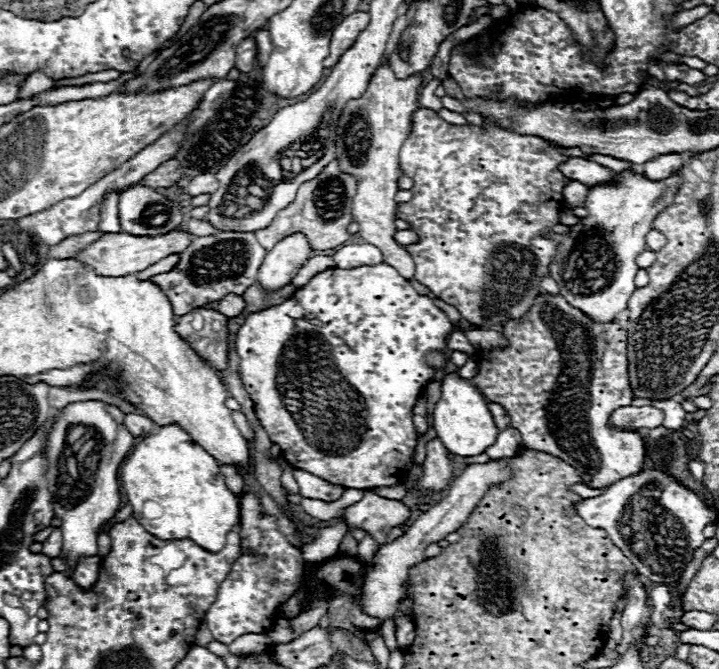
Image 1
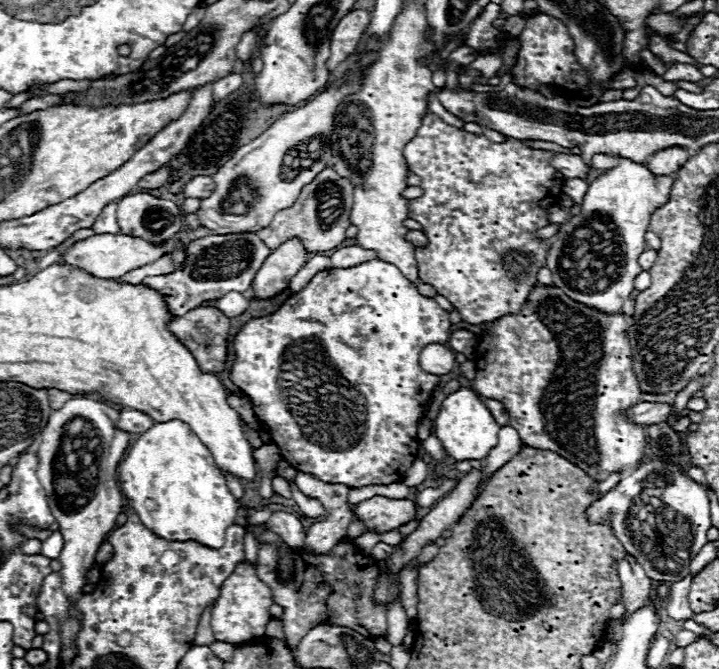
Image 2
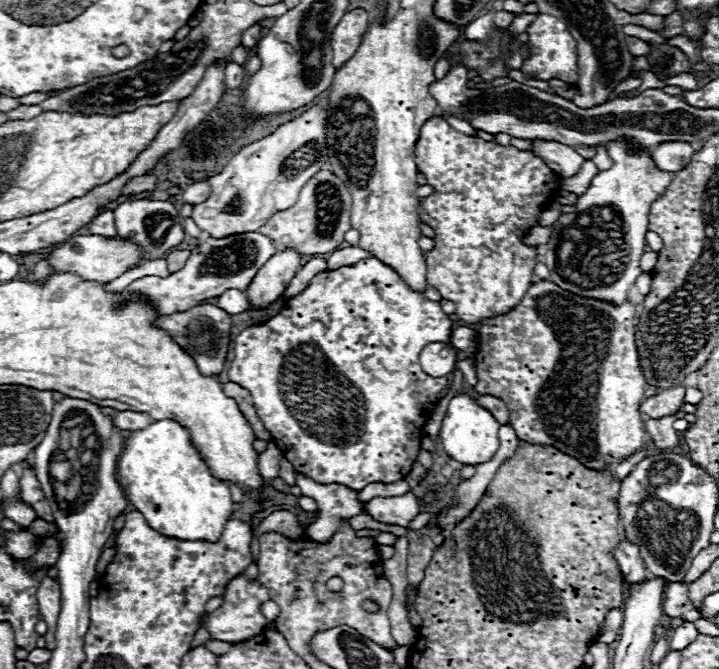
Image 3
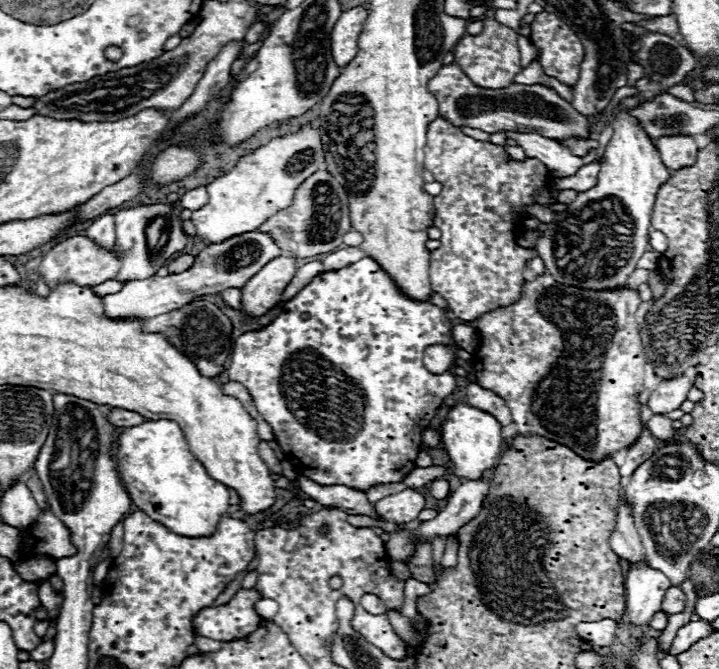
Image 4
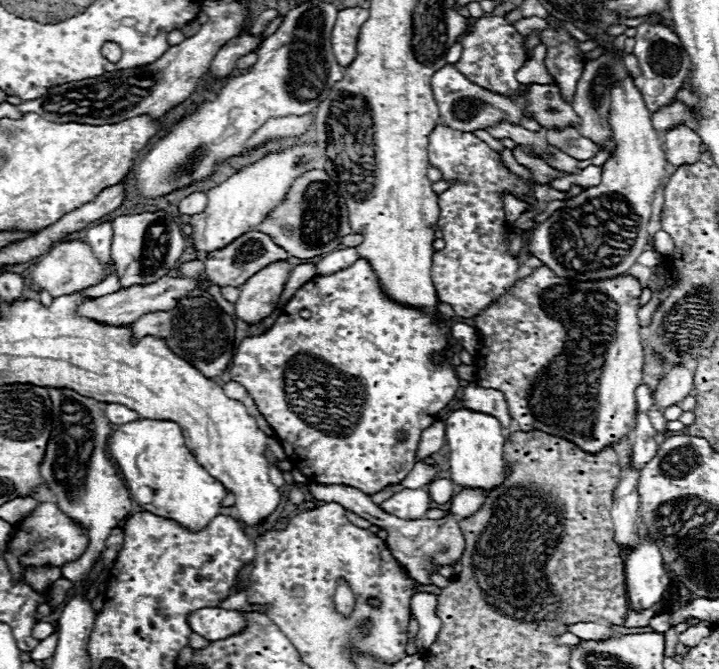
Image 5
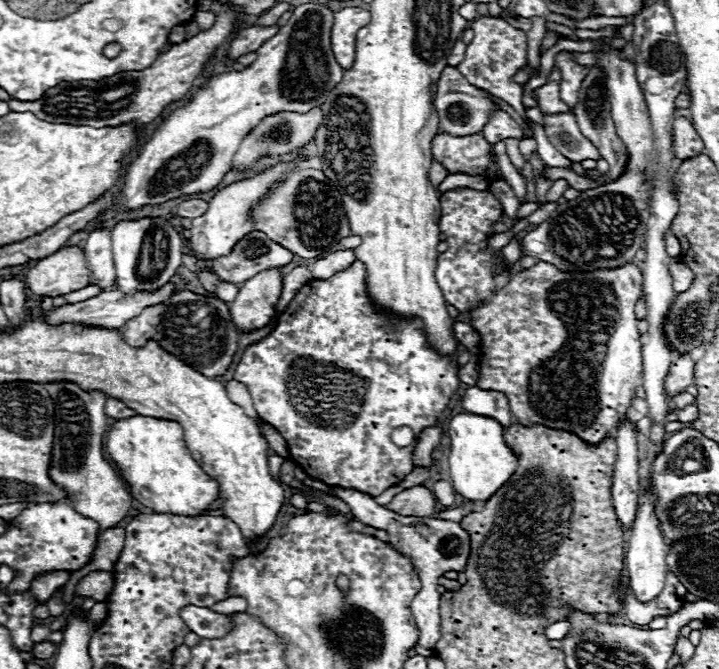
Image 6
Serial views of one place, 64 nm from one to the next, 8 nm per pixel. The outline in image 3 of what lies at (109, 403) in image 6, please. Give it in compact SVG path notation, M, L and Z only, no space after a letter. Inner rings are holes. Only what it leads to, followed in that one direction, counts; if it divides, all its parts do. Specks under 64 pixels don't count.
M126 410L126 412L116 412L116 416L112 418L112 422L120 430L140 430L140 428L146 428L154 420L148 414Z

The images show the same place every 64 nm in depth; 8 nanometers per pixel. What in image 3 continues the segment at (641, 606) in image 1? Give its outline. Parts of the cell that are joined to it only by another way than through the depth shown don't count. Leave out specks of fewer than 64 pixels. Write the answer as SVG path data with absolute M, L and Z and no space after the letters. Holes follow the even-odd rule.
M626 538L620 540L620 544L616 546L614 556L616 556L616 560L620 564L620 570L622 570L622 576L624 576L624 580L628 584L640 582L640 580L644 580L648 576L638 546L632 544L632 542L628 542Z

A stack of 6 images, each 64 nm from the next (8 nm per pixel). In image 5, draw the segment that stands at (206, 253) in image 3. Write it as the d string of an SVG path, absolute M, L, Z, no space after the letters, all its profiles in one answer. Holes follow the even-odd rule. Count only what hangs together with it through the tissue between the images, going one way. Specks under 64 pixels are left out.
M252 230L252 232L246 232L240 238L236 238L224 250L216 250L216 252L208 254L204 264L206 264L206 274L214 284L218 284L218 286L242 286L258 270L270 266L272 262L286 260L286 258L288 258L288 252L282 250L278 244L274 244L268 234ZM160 278L158 282L152 282L148 286L130 286L130 288L120 288L118 292L112 294L104 294L100 298L92 298L86 300L84 304L78 306L78 314L86 316L90 320L96 322L104 322L110 326L128 326L132 324L136 318L140 318L146 312L156 312L156 310L172 310L176 306L176 302L184 296L190 294L192 288L198 288L200 284L192 278Z

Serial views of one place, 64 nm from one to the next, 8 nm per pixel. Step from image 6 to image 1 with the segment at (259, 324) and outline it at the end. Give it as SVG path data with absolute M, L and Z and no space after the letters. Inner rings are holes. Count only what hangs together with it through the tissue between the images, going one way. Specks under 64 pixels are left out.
M302 234L286 236L266 254L258 270L260 286L266 290L278 290L278 286L286 286L286 282L290 282L304 266L308 256L310 246Z

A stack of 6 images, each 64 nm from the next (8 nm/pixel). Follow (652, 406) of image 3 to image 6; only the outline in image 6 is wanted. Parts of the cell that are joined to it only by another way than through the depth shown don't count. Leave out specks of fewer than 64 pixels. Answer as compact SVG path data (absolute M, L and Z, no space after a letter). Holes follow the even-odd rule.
M686 352L686 354L678 356L670 366L670 372L666 376L666 392L668 392L668 396L684 392L686 386L692 384L692 380L694 380L694 360Z

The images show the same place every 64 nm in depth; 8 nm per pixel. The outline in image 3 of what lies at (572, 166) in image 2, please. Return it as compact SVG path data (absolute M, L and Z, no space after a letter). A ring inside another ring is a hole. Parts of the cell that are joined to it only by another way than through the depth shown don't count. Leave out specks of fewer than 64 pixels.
M532 140L532 148L534 154L538 154L546 166L550 166L560 178L570 178L574 176L584 158L572 148L572 146L562 146L560 142L550 142L550 140Z

